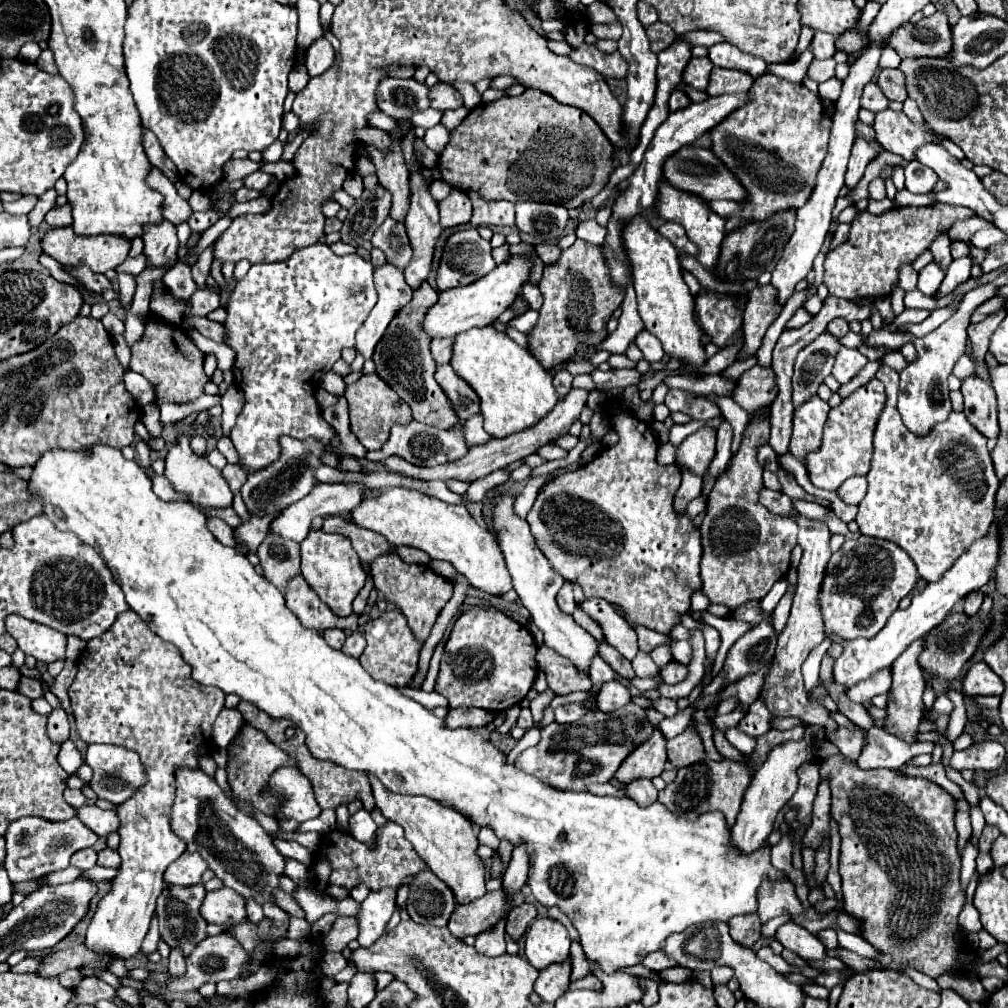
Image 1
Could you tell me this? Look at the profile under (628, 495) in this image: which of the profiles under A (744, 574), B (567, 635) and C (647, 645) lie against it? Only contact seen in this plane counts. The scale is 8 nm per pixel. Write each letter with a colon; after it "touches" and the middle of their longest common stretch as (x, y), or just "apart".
A: touches (700, 559)
B: touches (543, 553)
C: touches (650, 628)

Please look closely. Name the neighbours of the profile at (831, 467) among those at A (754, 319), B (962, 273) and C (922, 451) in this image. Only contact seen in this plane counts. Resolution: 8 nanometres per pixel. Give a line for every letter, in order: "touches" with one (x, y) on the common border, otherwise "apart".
A: apart
B: apart
C: touches (876, 422)

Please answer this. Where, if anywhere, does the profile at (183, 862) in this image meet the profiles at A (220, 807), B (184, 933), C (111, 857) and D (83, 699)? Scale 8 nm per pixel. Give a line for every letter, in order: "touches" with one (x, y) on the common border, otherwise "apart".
A: touches (200, 856)
B: touches (183, 885)
C: apart
D: touches (169, 864)

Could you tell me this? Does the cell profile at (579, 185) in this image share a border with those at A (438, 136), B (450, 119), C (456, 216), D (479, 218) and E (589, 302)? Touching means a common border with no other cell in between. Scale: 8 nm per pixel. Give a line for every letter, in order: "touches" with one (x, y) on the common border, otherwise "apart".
A: touches (447, 143)
B: touches (461, 122)
C: touches (460, 189)
D: touches (490, 201)
E: apart

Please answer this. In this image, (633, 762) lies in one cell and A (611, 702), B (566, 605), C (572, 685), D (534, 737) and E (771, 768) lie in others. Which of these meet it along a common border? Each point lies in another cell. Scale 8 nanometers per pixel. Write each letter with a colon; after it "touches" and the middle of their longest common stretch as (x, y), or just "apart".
A: apart
B: apart
C: apart
D: apart
E: apart

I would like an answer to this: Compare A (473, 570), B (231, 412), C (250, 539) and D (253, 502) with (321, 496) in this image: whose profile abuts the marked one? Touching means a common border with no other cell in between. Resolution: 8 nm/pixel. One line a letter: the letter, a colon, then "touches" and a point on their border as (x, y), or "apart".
A: touches (361, 499)
B: apart
C: touches (268, 525)
D: touches (297, 500)

